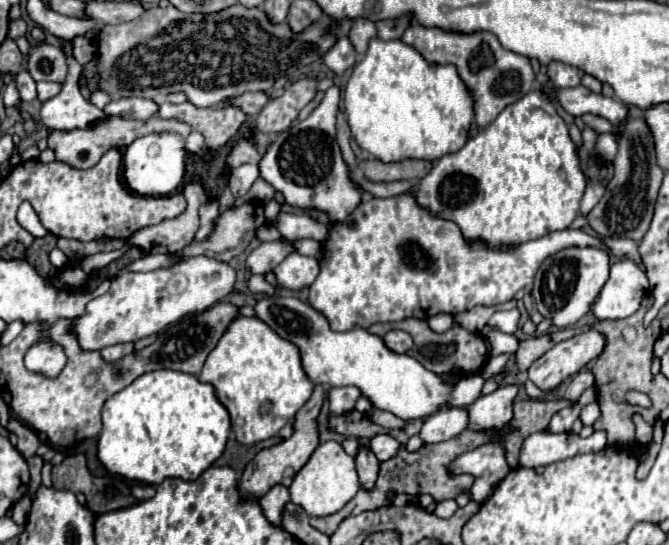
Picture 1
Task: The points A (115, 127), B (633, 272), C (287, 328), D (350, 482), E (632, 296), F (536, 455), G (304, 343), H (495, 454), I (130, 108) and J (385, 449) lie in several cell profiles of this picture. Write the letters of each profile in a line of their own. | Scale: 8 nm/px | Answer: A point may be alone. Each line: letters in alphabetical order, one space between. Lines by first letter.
A
B E
C G
D
F
H
I
J

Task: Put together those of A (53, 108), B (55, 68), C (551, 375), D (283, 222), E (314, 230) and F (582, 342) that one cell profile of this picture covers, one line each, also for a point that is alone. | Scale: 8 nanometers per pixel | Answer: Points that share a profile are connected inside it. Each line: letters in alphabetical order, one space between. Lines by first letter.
A
B
C F
D E

